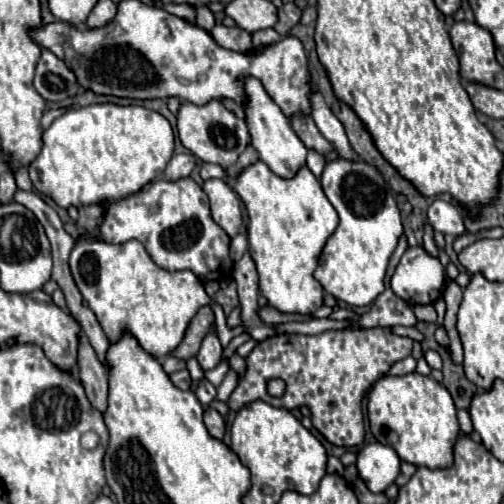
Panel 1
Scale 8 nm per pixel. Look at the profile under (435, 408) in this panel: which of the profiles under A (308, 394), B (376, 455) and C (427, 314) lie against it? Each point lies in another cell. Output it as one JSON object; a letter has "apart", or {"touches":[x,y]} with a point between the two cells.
{"A":{"touches":[376,381]},"B":{"touches":[390,447]},"C":"apart"}

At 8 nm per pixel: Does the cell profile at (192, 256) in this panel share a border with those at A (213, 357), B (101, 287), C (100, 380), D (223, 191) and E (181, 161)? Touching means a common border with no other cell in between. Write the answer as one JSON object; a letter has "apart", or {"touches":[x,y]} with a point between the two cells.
{"A":"apart","B":{"touches":[151,257]},"C":"apart","D":{"touches":[212,216]},"E":{"touches":[175,179]}}

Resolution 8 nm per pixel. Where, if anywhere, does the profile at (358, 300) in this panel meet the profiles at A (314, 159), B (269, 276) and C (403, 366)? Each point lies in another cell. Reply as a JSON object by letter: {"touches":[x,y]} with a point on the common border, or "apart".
{"A":{"touches":[322,171]},"B":{"touches":[328,238]},"C":"apart"}

